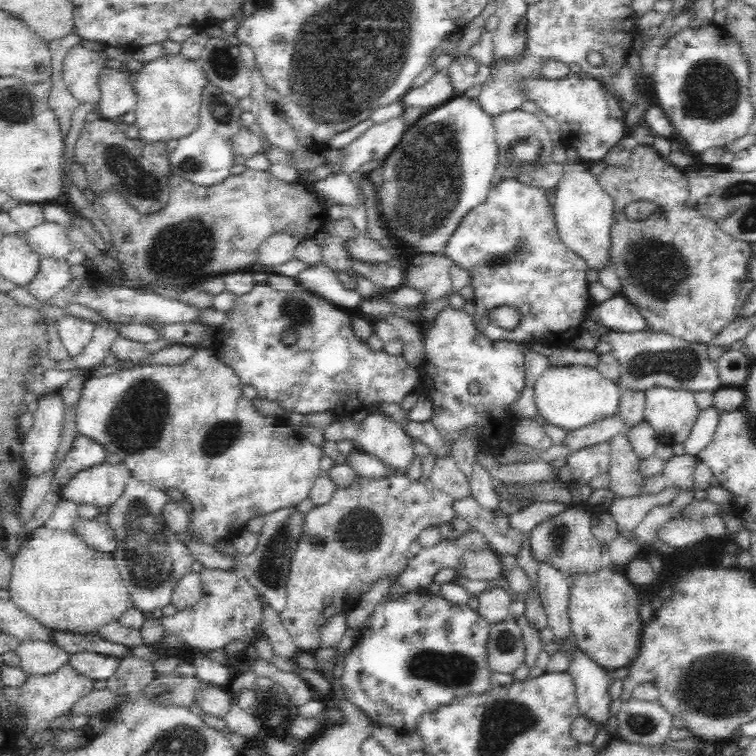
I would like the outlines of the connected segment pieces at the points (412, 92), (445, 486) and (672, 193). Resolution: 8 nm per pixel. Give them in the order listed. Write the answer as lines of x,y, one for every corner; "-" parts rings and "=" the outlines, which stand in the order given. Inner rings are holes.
436,70
425,84
409,88
403,96
404,106
431,109
443,105
458,94
452,73
448,70
=
449,455
438,456
430,469
429,479
438,490
450,495
455,501
472,497
469,476
459,466
457,460
=
638,145
631,151
630,166
622,167
607,164
603,171
598,175
600,185
606,189
606,192
612,195
614,199
614,218
609,232
609,244
607,246
607,265
612,268
620,279
619,294
624,295
630,303
636,305
637,310
642,314
647,329
654,332
664,332
671,334
672,337
686,340
687,342
698,342
710,344
711,341
728,324
736,318
736,304
738,304
738,294
749,275
749,260
753,256
751,251
751,242
735,239
733,236
722,232
715,223
704,220
704,224
698,224
698,212
693,207
686,208
685,200
688,198
688,176
684,170
671,163
668,159
655,153
650,145
-
657,207
664,209
663,213
655,212

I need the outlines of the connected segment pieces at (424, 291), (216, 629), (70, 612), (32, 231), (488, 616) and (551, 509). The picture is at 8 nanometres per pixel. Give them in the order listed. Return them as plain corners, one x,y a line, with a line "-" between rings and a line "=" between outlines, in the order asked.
442,253
430,256
422,266
403,266
403,284
421,294
423,306
434,306
451,291
449,266
452,265
=
203,565
200,572
197,573
200,577
202,592
196,602
178,609
176,614
164,617
164,627
169,635
178,636
186,645
200,648
222,648
232,642
250,645
266,636
264,624
266,624
266,616
268,616
266,610
268,610
269,604
261,592
250,584
246,575
242,575
240,570
222,570
221,568
206,567
206,565
=
43,526
28,533
28,538
14,556
11,556
11,579
7,590
11,602
34,620
55,632
96,634
102,625
118,621
122,613
134,605
124,579
116,568
113,553
100,552
88,546
73,530
50,530
=
42,221
23,232
29,247
39,255
66,257
74,249
57,222
=
488,581
488,586
478,592
478,612
490,624
506,620
510,615
508,608
512,602
508,590
502,584
=
542,501
532,503
526,510
514,512
514,514
510,516
509,521
512,523
512,526
520,530
532,530
539,522
562,514
564,510
568,510
568,508
573,507
574,504
574,502
568,503
566,501

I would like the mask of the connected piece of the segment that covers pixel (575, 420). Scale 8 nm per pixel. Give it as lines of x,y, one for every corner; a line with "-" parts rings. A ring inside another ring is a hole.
548,367
534,384
537,414
540,414
546,423
564,430
579,429
616,415
619,398
618,386
612,380
603,378
592,367

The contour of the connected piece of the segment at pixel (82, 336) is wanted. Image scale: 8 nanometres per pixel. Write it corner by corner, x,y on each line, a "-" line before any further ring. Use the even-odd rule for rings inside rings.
62,315
56,320
55,326
70,356
80,354
93,336
94,322
88,318

